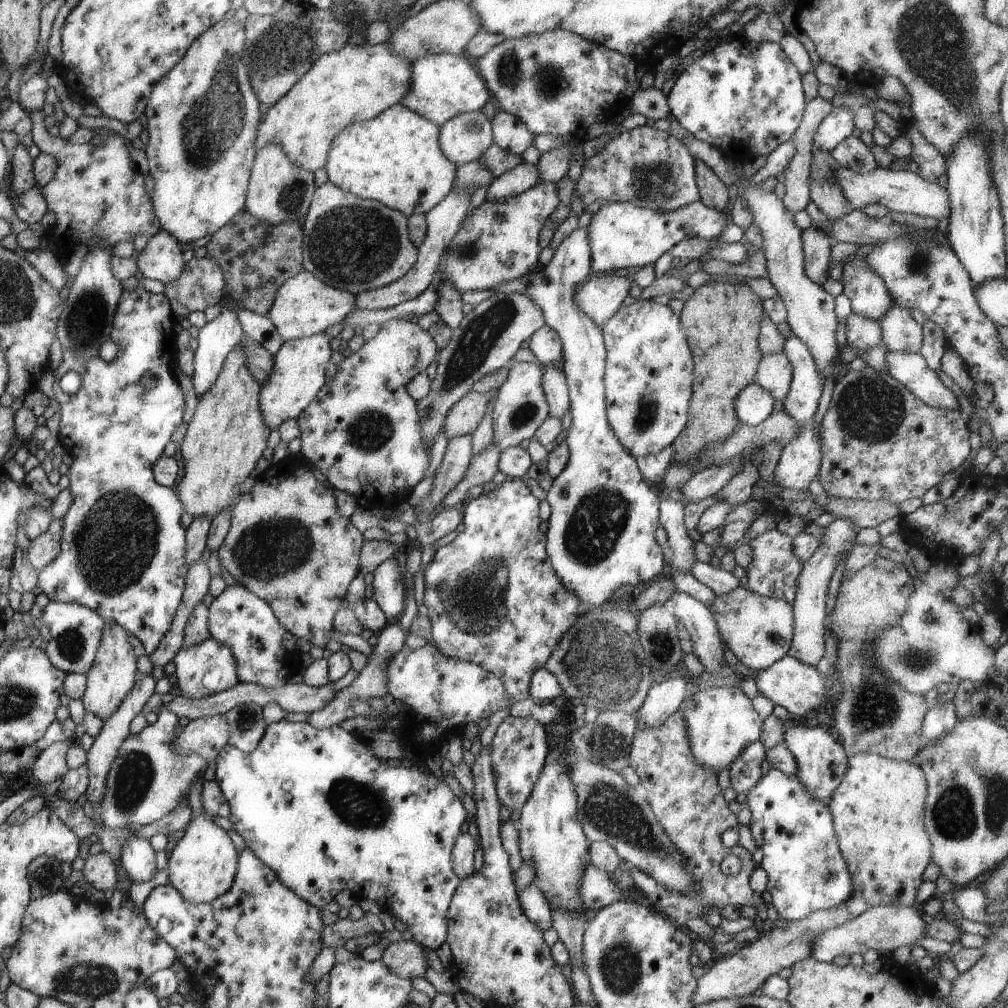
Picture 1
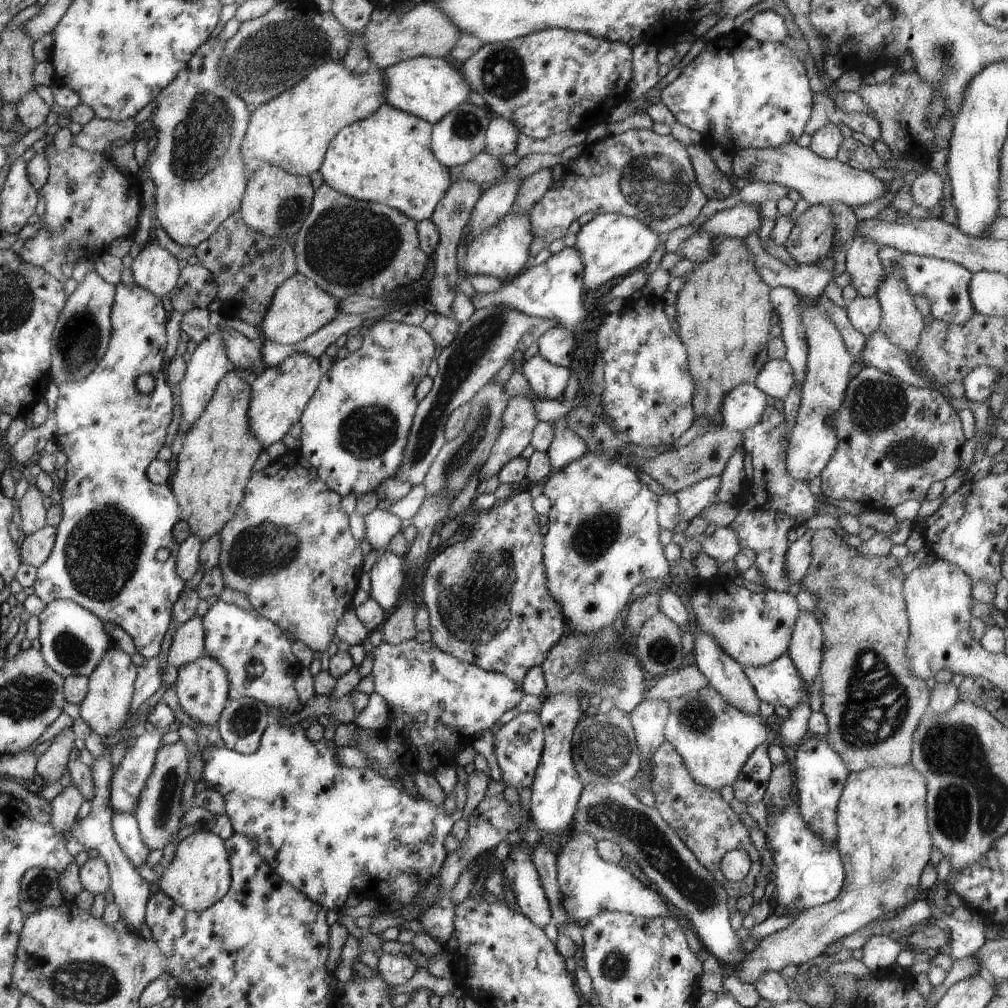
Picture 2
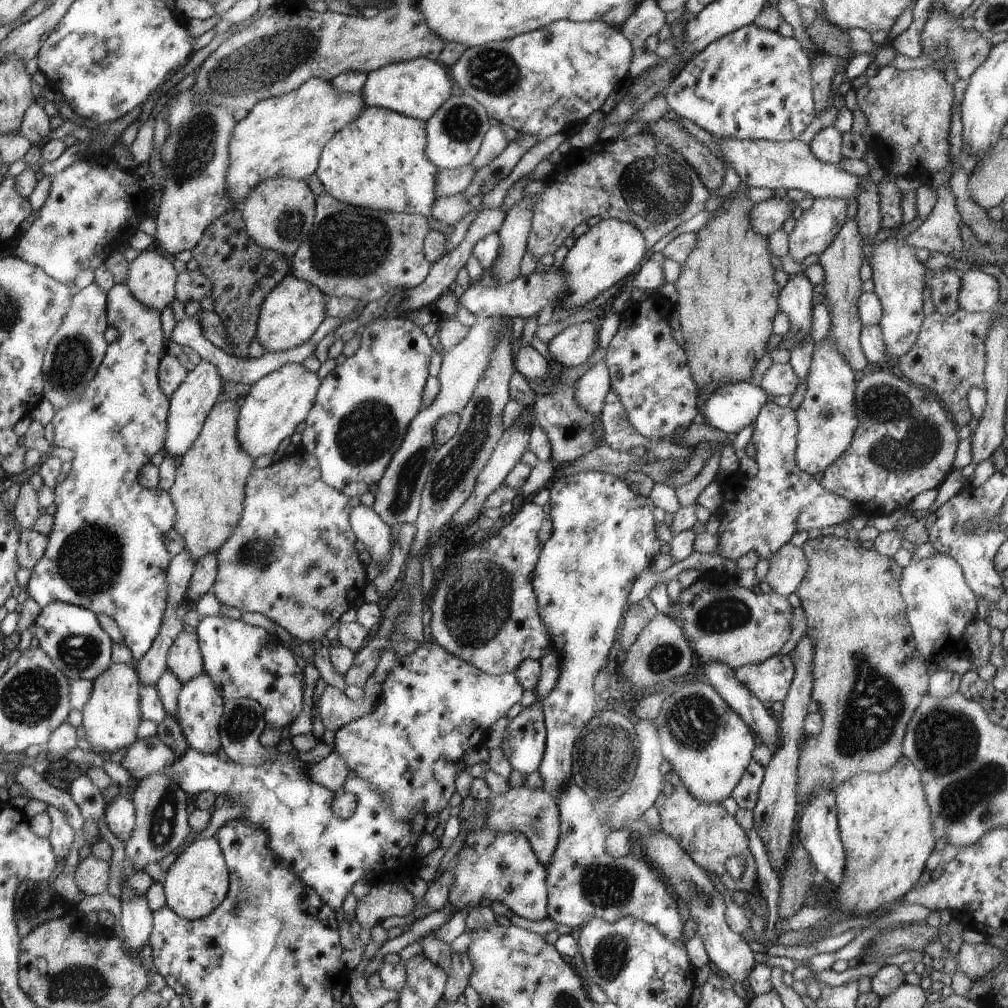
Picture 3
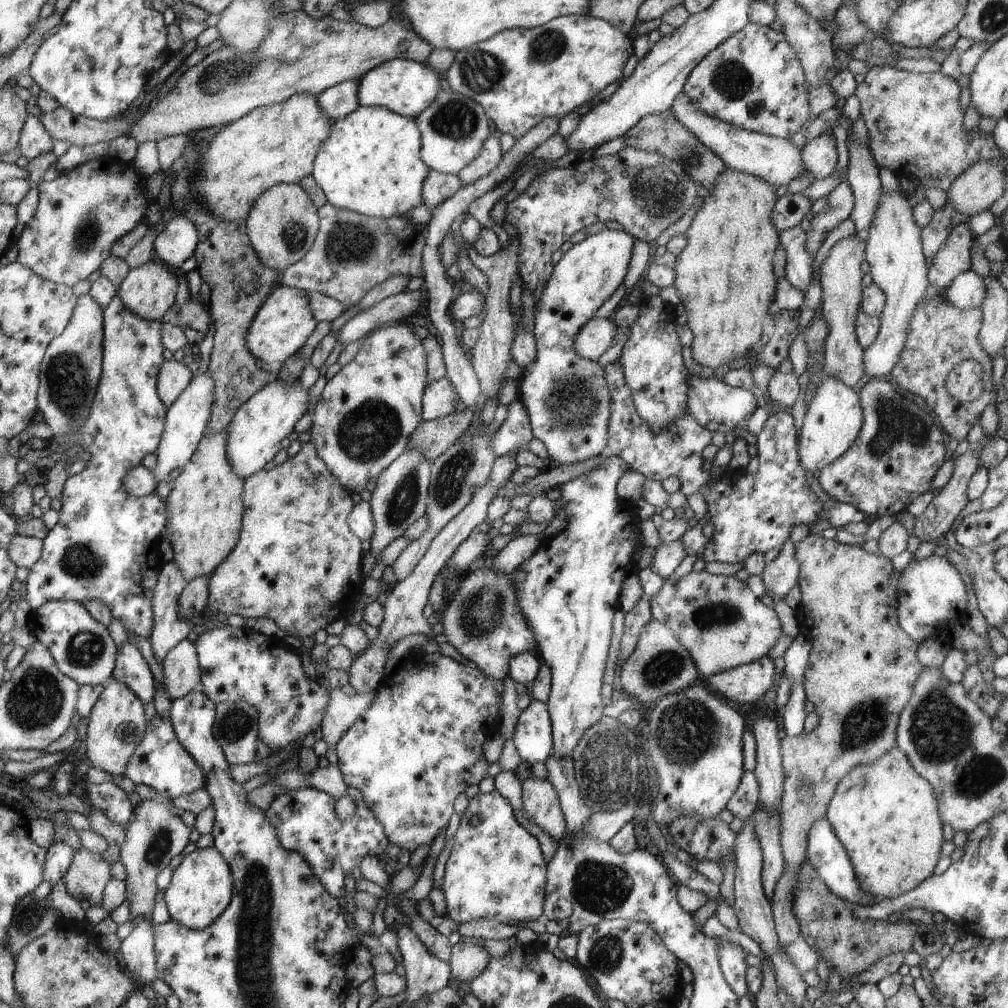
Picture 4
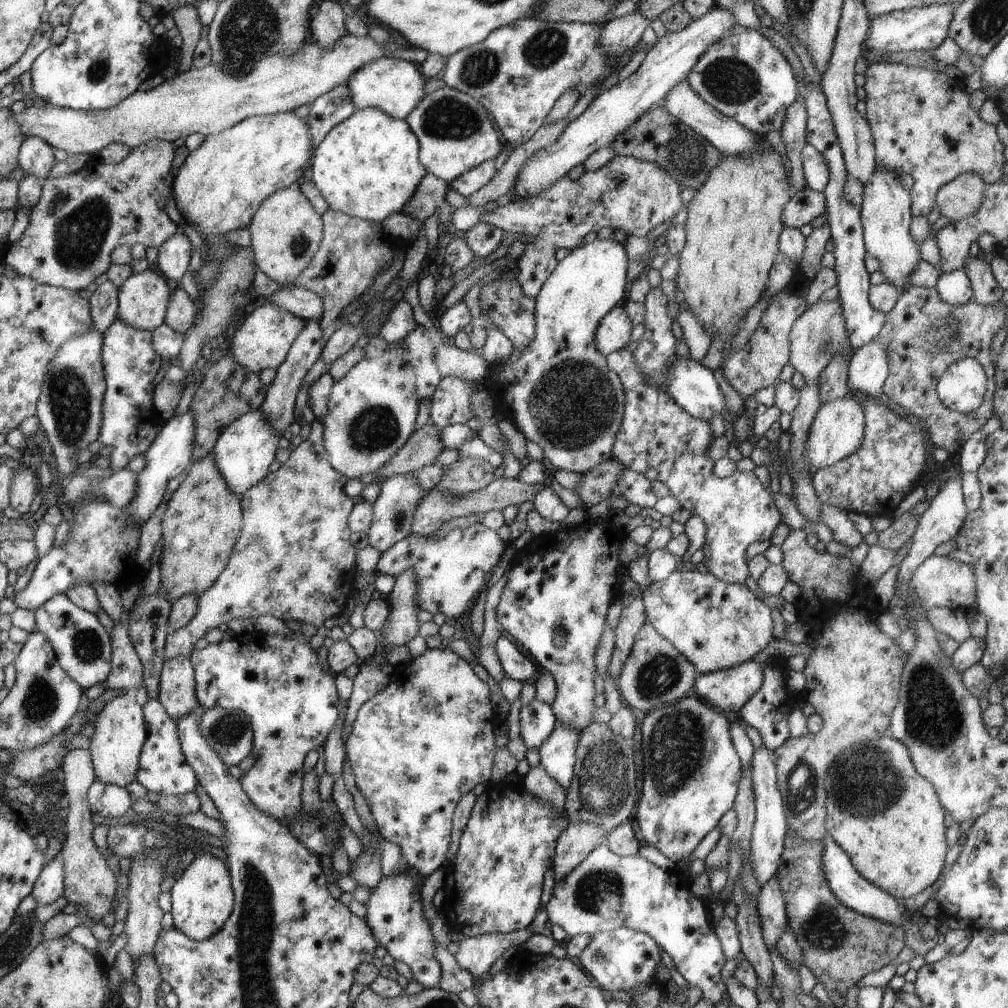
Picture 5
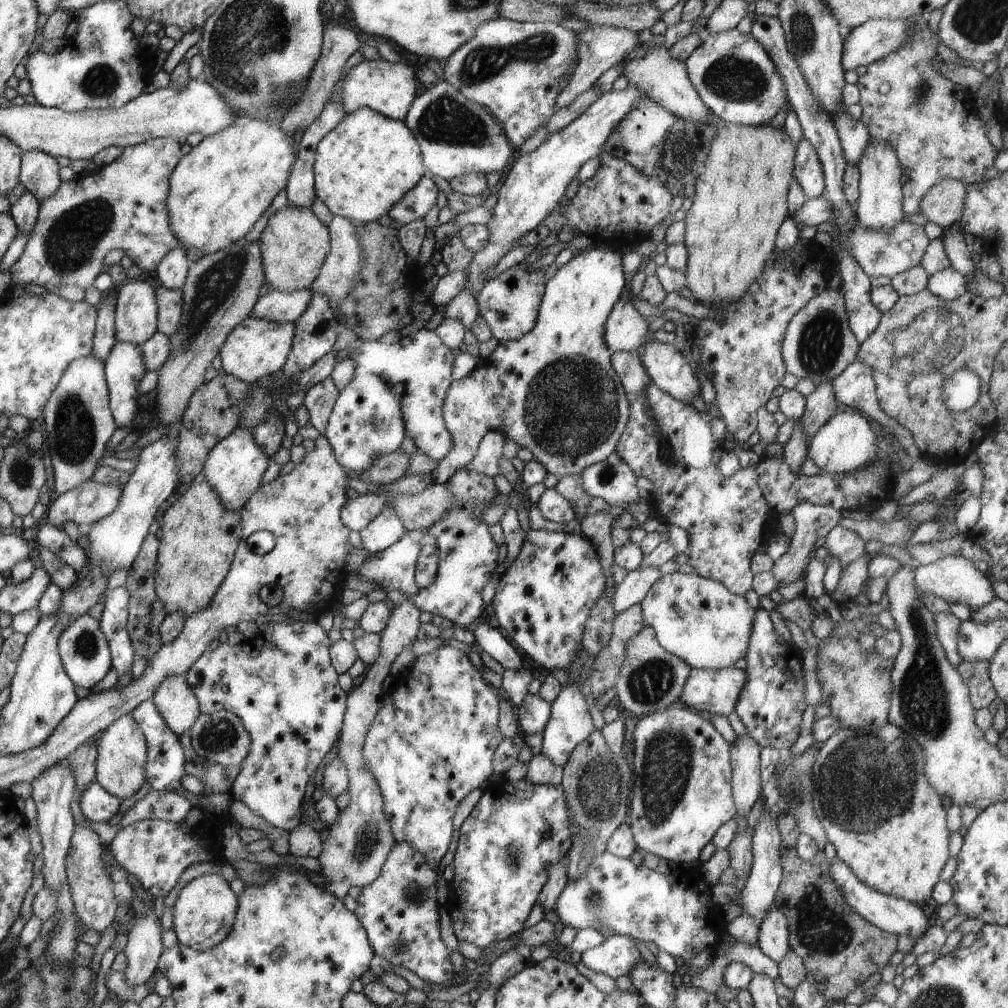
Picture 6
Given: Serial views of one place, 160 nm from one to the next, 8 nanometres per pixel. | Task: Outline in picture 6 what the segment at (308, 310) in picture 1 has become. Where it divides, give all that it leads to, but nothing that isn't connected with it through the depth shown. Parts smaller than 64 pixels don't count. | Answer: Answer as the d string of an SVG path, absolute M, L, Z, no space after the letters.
M260 318L243 320L228 335L219 356L219 369L225 374L238 377L249 385L258 383L262 378L278 374L286 366L288 355L294 346L295 324L276 323Z

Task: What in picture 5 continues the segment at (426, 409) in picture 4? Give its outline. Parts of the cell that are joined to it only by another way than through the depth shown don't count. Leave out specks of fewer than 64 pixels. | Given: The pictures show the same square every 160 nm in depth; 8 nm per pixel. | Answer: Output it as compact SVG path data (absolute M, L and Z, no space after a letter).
M444 377L430 400L430 422L442 428L466 425L475 414L471 396L473 386L458 377Z

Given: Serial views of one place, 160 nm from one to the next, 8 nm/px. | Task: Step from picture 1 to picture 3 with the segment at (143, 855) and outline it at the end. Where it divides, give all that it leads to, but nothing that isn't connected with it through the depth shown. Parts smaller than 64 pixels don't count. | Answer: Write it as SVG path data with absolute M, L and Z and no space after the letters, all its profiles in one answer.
M120 794L107 804L104 820L110 832L118 837L118 840L126 842L131 839L132 832L135 831L135 806Z

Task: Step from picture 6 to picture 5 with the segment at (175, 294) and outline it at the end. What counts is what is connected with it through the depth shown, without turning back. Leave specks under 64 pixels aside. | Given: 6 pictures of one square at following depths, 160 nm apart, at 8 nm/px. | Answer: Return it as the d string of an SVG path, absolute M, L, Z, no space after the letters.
M180 285L170 298L163 324L183 335L198 320L198 306Z

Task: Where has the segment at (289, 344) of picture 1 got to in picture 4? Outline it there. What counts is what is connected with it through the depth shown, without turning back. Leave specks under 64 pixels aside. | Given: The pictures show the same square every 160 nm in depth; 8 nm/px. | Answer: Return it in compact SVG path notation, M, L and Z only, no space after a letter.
M274 380L266 384L262 390L256 392L251 400L239 409L235 419L231 421L228 432L227 454L235 472L244 479L256 475L276 456L280 449L282 438L286 438L294 424L308 408L308 392L302 390L298 382L288 384L288 380Z

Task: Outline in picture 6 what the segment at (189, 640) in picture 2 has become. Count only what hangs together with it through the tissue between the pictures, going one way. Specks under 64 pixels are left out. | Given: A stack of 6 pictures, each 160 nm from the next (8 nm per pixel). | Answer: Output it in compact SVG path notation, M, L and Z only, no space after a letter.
M168 675L152 700L178 736L188 732L201 713L196 695L186 682L185 675Z

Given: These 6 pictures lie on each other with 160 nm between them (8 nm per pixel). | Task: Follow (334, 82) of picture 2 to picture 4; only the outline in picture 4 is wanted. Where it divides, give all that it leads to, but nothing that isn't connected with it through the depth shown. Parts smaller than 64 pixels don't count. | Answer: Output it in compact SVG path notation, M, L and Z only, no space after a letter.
M308 92L293 95L291 99L284 100L284 103L256 108L243 119L228 124L208 142L202 166L198 168L200 176L194 186L202 196L203 209L210 210L220 220L246 220L256 200L271 187L283 183L299 184L303 178L312 175L315 157L319 155L324 140L328 140L332 134L334 124L335 121L319 104L319 98Z

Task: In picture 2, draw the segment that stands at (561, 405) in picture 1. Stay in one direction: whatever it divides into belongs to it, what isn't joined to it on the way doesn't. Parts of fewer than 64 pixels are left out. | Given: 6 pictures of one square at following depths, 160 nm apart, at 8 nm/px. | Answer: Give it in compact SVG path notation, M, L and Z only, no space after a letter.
M539 353L524 360L521 370L532 392L542 401L556 401L564 394L568 386L570 371L570 368L547 362Z

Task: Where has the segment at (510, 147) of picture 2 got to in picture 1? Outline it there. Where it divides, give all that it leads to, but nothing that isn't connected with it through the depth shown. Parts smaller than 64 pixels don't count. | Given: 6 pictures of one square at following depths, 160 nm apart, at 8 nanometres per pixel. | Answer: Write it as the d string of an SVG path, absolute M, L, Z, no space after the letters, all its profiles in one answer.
M497 109L492 122L493 144L502 150L521 156L531 145L536 136L528 130L528 126L517 120L516 116Z

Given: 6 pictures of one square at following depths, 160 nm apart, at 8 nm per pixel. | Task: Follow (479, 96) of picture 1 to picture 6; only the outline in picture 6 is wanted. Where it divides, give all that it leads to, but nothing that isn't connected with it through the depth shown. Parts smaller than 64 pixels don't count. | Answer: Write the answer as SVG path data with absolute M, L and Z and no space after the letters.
M382 58L375 61L364 60L353 67L344 78L340 102L346 113L366 107L394 120L403 121L416 98L416 75L410 66L404 66L404 61L395 64Z

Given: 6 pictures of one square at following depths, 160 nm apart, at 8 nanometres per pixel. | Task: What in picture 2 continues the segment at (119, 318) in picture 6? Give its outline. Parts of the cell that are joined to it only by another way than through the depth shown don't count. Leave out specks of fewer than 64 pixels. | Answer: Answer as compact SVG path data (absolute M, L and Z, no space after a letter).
M149 242L134 258L131 267L134 283L163 299L179 285L178 260L158 244Z

